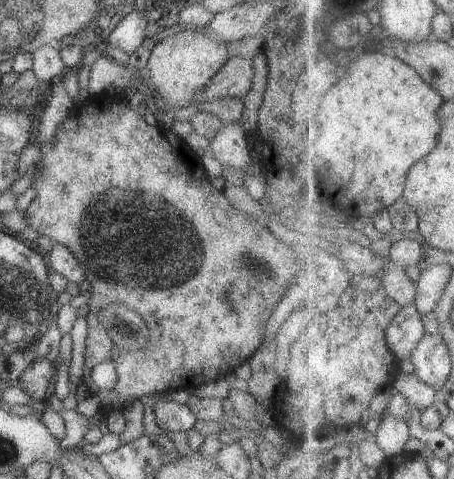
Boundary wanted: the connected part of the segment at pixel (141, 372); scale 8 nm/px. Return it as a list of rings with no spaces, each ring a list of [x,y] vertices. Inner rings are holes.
[[[102,92],[98,96],[88,95],[84,103],[78,107],[74,105],[69,111],[66,118],[56,129],[51,143],[47,141],[38,149],[40,150],[40,161],[36,162],[36,170],[30,184],[30,187],[35,190],[35,196],[23,213],[24,221],[26,221],[28,227],[34,229],[40,236],[48,237],[54,244],[64,245],[76,257],[76,261],[80,263],[80,267],[84,271],[85,280],[90,285],[89,291],[91,296],[86,301],[88,311],[85,316],[88,329],[84,343],[82,383],[86,386],[88,396],[97,401],[100,412],[105,409],[108,409],[109,412],[113,410],[121,411],[124,407],[131,405],[134,400],[138,400],[138,398],[146,394],[169,391],[170,389],[185,389],[187,387],[192,390],[204,383],[215,382],[218,379],[224,379],[229,374],[233,374],[263,343],[266,321],[272,314],[272,311],[274,311],[274,307],[276,307],[274,303],[282,299],[288,283],[292,281],[292,277],[300,269],[298,259],[294,255],[294,249],[298,251],[298,257],[302,253],[306,253],[304,255],[306,263],[310,259],[310,253],[312,253],[314,261],[316,259],[328,259],[322,241],[313,235],[312,231],[308,230],[302,232],[301,235],[295,235],[286,229],[280,219],[275,223],[257,222],[252,215],[237,211],[228,203],[221,189],[216,189],[211,184],[207,173],[201,165],[201,159],[189,149],[184,140],[176,136],[171,129],[161,124],[154,127],[146,125],[137,109],[129,107],[127,99],[121,97],[120,94]],[[108,303],[128,305],[130,309],[134,309],[144,319],[146,329],[148,329],[148,341],[144,347],[140,347],[136,351],[120,351],[120,349],[116,349],[112,345],[112,341],[108,339],[104,327],[98,323],[97,319],[98,309],[108,305]],[[106,359],[110,359],[114,363],[114,367],[116,367],[116,385],[110,390],[98,389],[92,383],[92,379],[90,379],[92,367],[102,363],[102,361],[106,361]]]

